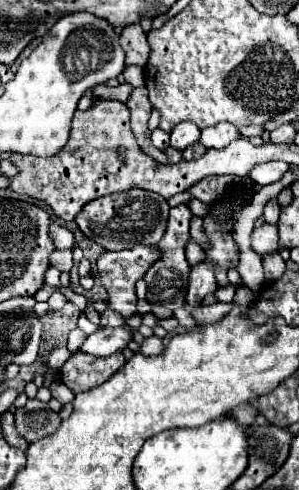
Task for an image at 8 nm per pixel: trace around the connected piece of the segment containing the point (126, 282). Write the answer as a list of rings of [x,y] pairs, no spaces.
[[[135,246],[121,252],[103,252],[97,260],[101,284],[109,294],[109,308],[123,318],[131,318],[137,310],[135,282],[143,278],[147,268],[157,260],[155,246]]]

